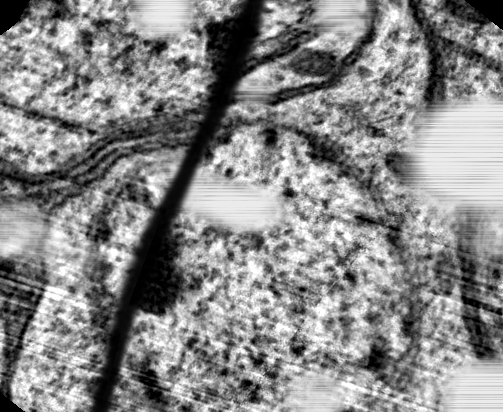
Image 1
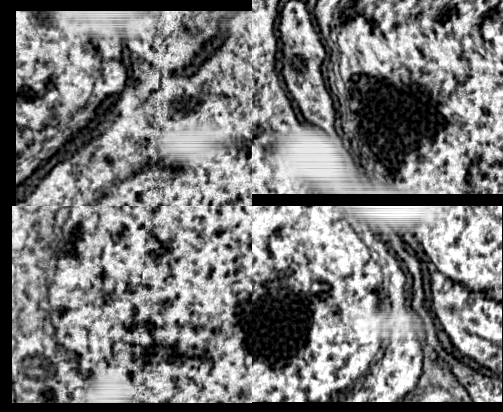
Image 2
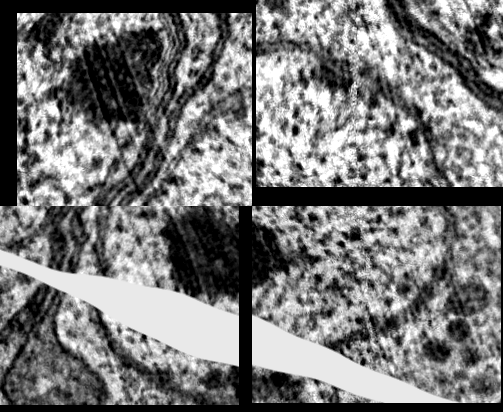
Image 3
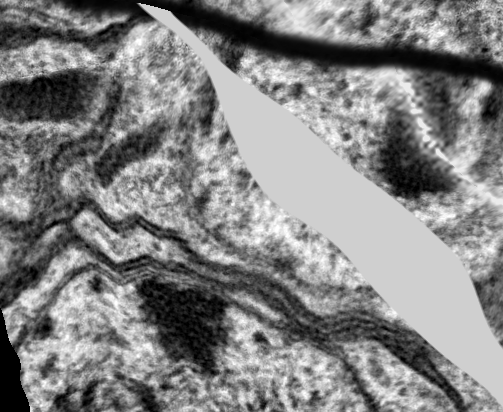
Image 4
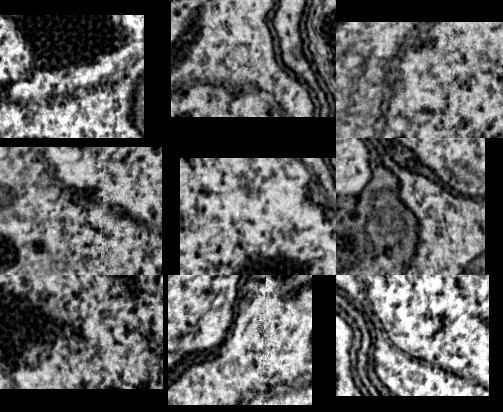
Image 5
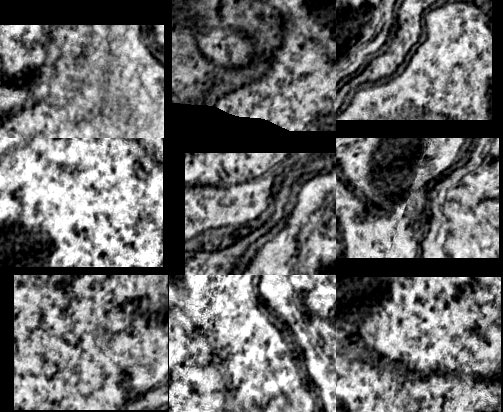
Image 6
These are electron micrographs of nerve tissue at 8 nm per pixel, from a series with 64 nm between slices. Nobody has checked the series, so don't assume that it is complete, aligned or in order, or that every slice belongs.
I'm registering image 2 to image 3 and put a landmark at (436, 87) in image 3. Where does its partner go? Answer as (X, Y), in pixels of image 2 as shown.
(73, 190)

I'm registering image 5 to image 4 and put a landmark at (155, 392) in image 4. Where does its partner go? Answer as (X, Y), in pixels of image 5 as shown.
(97, 278)

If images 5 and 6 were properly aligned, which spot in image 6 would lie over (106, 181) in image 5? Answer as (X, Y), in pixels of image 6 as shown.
(471, 360)

